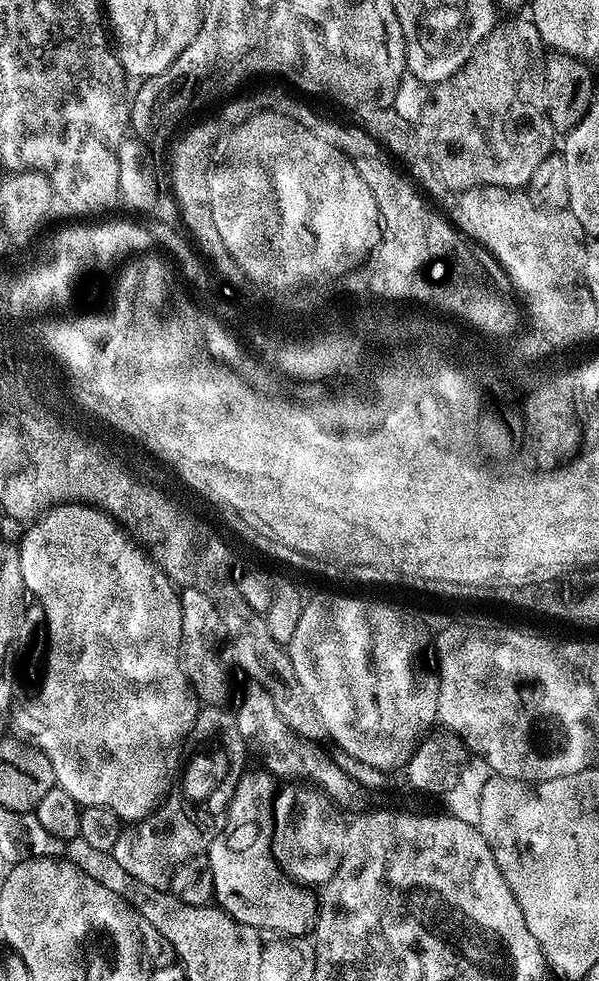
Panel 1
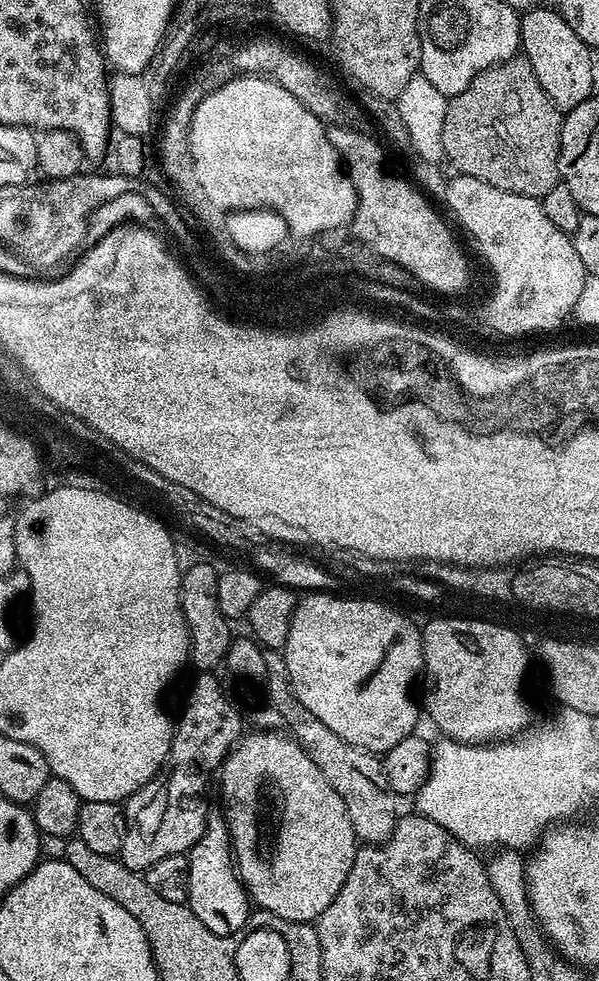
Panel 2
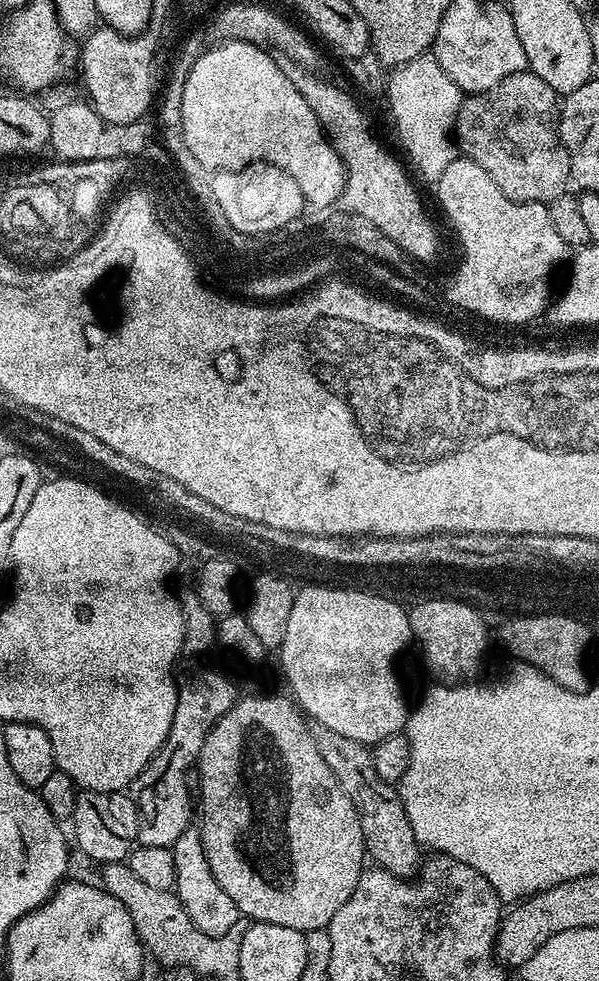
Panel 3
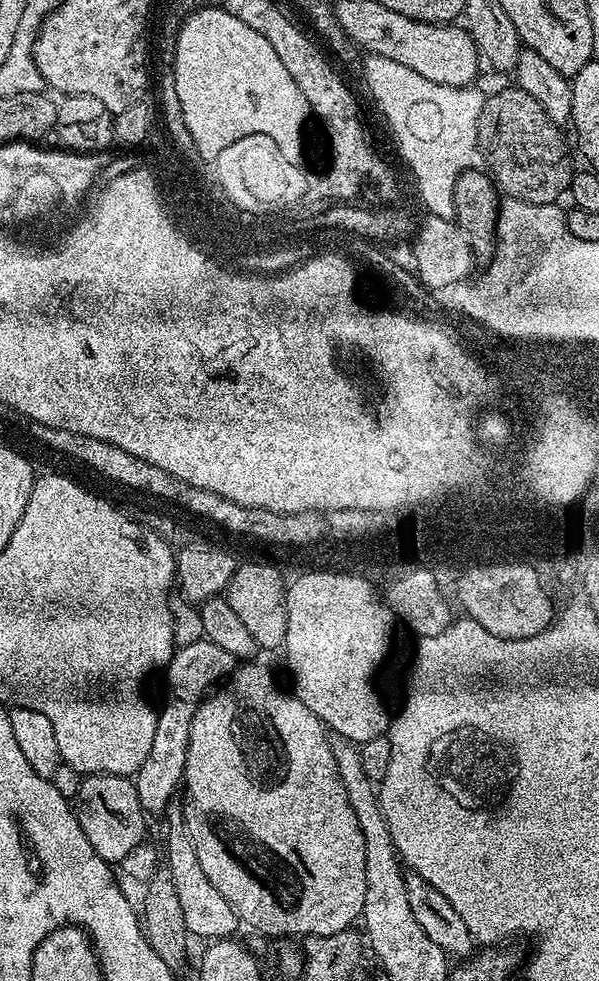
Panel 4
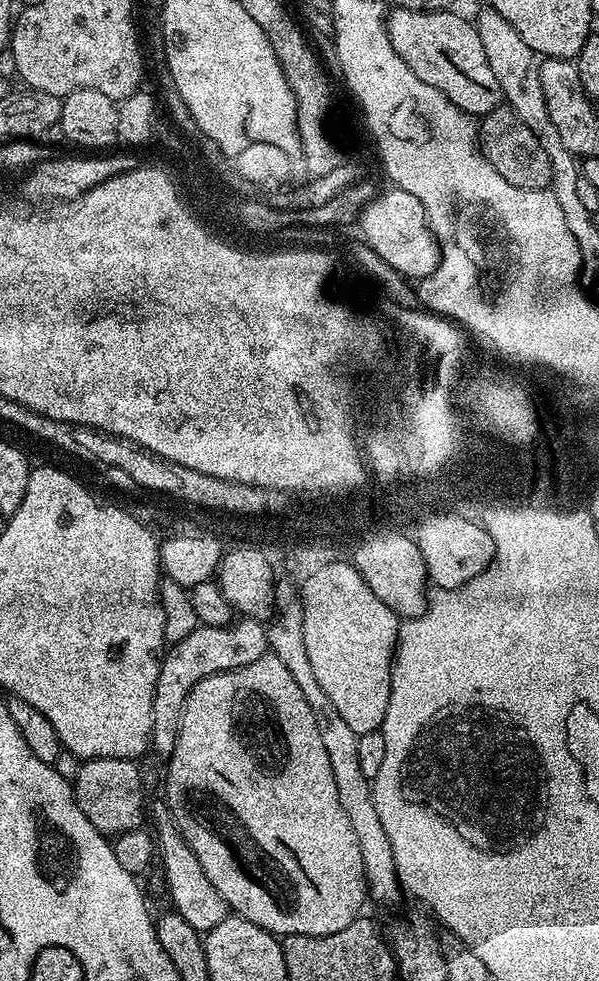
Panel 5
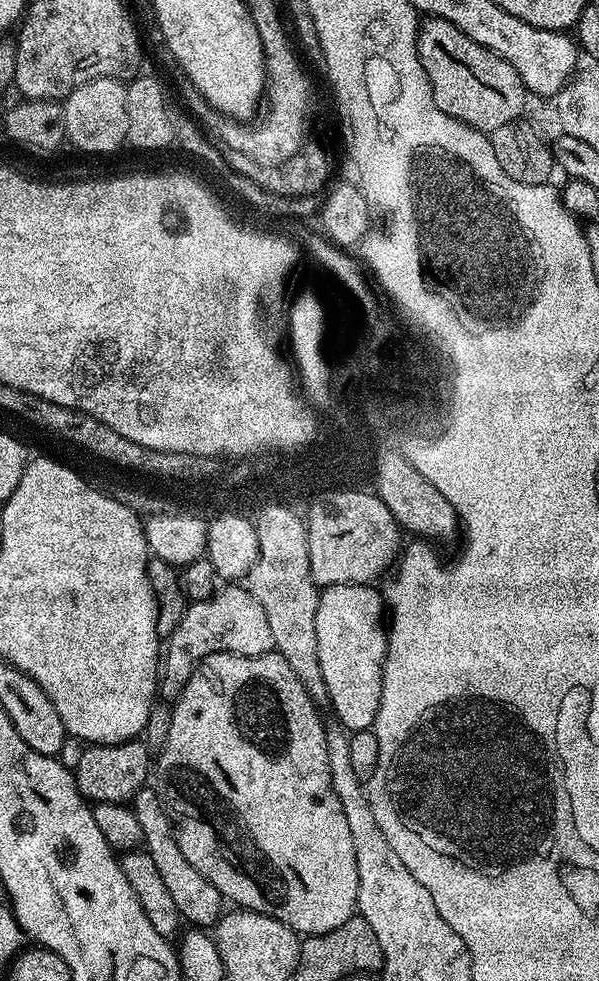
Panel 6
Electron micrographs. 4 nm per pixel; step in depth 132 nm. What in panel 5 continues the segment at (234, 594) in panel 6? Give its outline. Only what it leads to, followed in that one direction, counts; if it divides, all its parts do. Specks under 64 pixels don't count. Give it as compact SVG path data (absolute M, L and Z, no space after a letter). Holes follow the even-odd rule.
M236 618L226 626L197 626L193 632L186 634L186 638L182 638L182 642L171 645L167 649L168 657L160 660L160 673L152 699L151 751L170 754L174 750L188 695L198 682L202 682L202 678L250 666L250 662L258 662L258 658L268 651L267 627L251 618Z

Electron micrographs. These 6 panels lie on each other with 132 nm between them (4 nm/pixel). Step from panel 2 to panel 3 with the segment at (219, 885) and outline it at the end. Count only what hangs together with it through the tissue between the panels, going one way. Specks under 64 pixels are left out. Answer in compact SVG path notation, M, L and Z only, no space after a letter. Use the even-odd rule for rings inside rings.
M190 826L185 832L178 834L178 842L172 844L171 850L174 854L174 874L176 875L174 891L182 902L186 914L190 914L190 922L194 922L194 926L198 926L202 934L211 936L221 936L226 934L226 930L236 928L238 924L236 920L241 919L240 911L238 906L234 906L230 894L226 894L226 890L218 886L218 878L214 878L206 862L199 827Z

